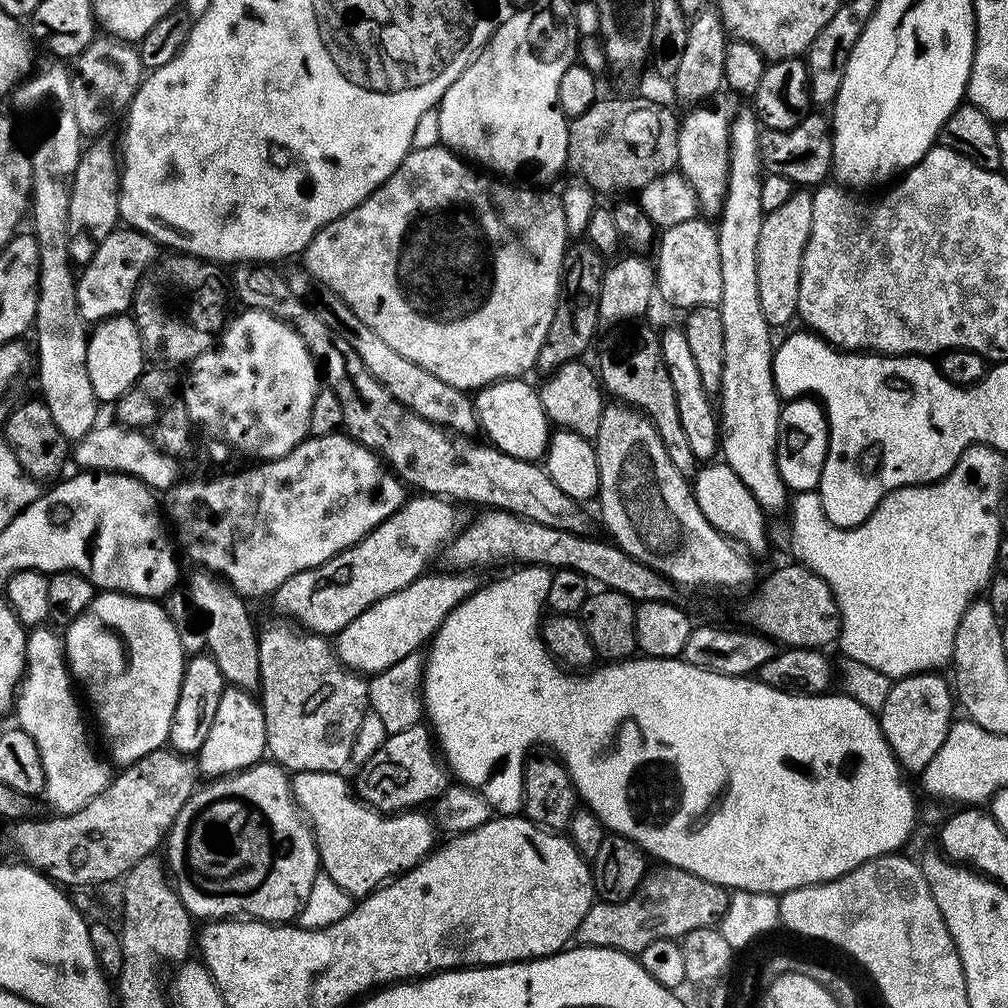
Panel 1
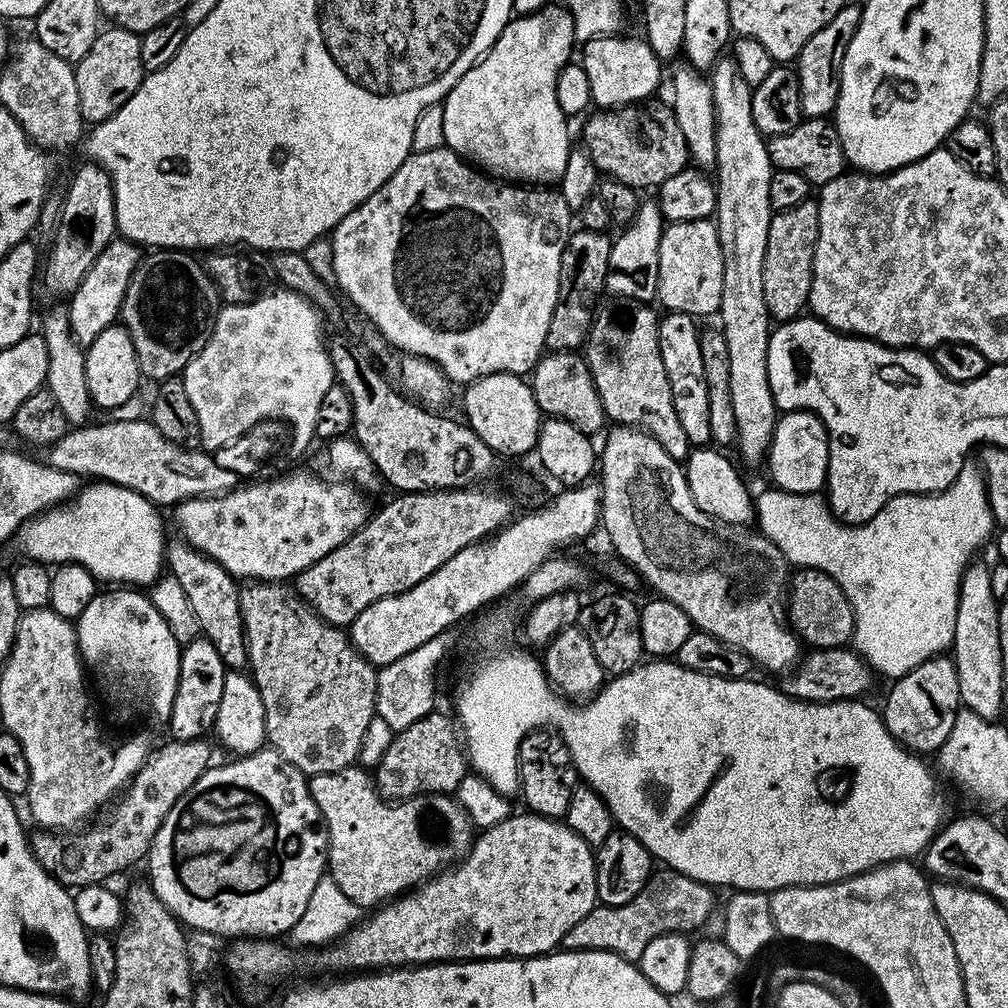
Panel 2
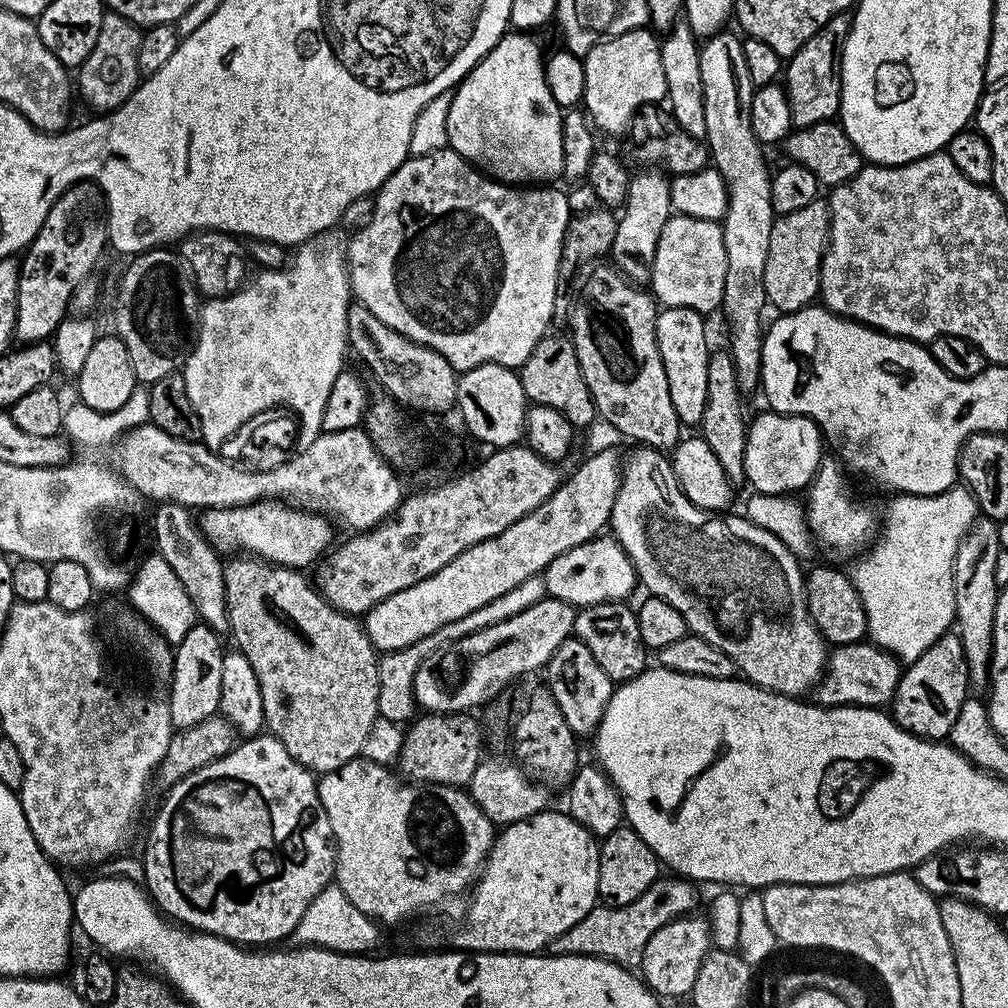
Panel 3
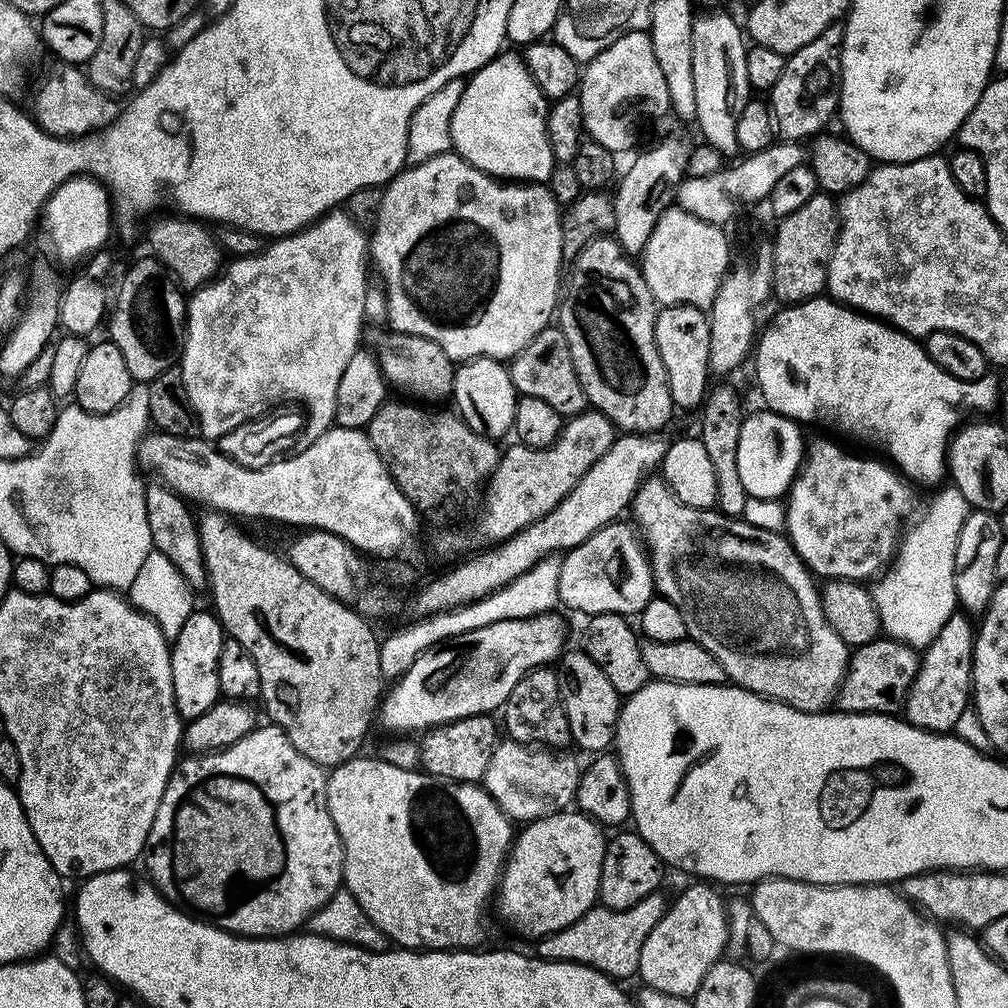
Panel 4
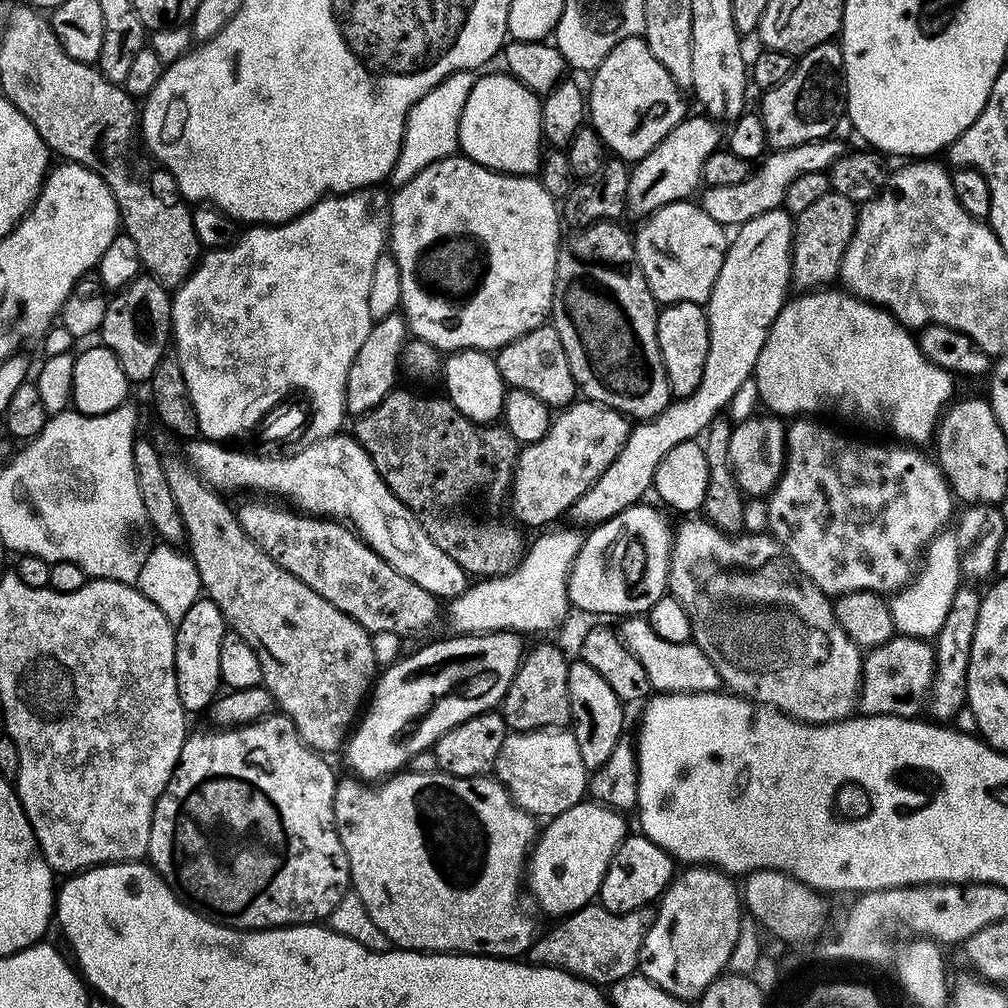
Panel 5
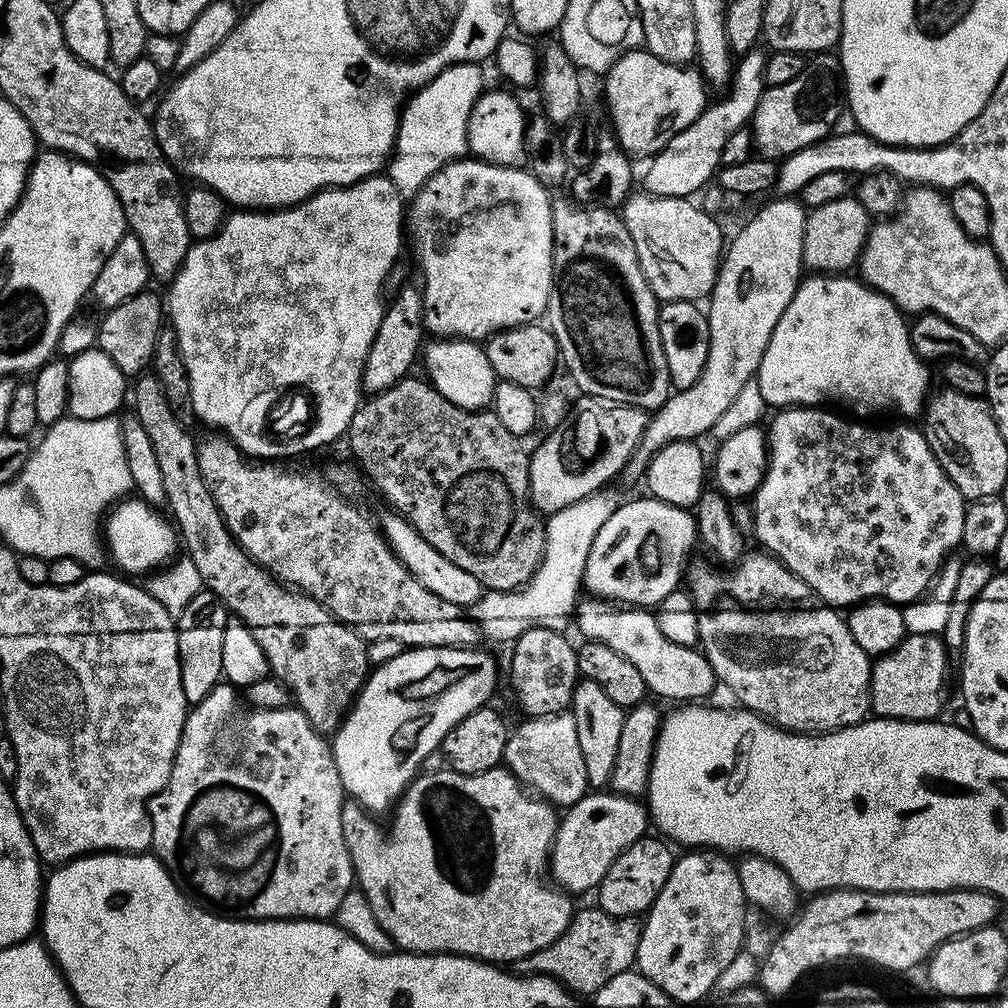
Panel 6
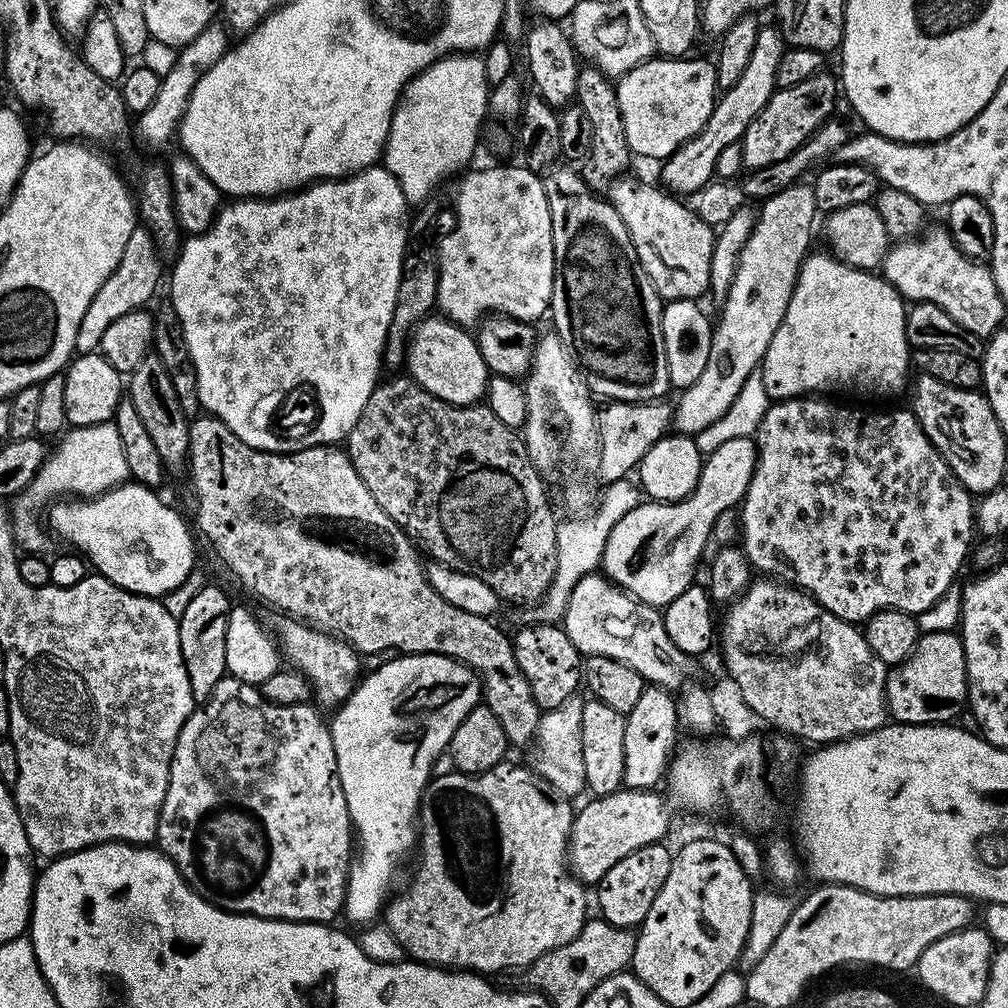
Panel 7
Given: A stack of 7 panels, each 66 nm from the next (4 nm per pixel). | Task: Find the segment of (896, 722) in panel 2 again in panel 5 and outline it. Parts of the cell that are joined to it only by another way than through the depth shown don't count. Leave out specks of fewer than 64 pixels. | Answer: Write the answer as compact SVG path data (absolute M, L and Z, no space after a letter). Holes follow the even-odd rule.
M961 586L957 589L954 602L950 602L950 610L946 610L946 622L942 622L942 630L934 637L936 673L932 691L928 694L926 712L936 722L955 721L958 712L966 705L970 650L974 646L974 626L978 626L978 610L982 599L981 589L976 588L979 587Z

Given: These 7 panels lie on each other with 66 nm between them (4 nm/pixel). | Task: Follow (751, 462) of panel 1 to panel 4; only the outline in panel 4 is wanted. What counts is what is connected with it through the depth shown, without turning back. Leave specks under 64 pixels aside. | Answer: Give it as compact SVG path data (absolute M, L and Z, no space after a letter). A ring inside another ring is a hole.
M704 12L692 22L694 98L698 105L695 127L700 127L703 143L714 146L724 157L732 158L740 143L740 115L746 110L754 90L746 75L746 32L728 12Z

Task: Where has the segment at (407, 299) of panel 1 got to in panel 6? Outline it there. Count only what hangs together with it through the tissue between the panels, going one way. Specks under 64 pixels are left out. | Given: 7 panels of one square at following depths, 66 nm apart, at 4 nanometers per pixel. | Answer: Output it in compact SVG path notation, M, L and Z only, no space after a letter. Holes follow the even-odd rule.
M461 158L450 162L446 166L442 166L442 170L438 170L438 174L434 174L424 183L422 190L418 190L418 194L413 196L406 208L406 232L412 236L412 252L416 255L416 264L420 267L420 276L424 279L424 288L422 284L422 299L424 302L424 318L423 327L432 331L431 335L436 338L463 338L466 340L474 340L477 342L487 341L488 337L504 331L505 328L517 328L519 324L530 324L539 321L541 317L548 311L548 299L552 293L552 200L550 199L549 189L543 188L532 176L532 173L520 166L505 166L502 164L490 164L486 160L477 160L475 158Z

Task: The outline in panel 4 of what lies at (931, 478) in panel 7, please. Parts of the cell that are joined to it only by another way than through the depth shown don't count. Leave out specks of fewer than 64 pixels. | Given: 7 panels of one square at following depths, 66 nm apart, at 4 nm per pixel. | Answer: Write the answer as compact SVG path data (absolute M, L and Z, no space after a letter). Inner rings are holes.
M832 440L807 441L804 465L786 493L784 528L792 548L813 577L868 582L868 579L879 577L893 563L905 527L904 519L916 504L917 489L903 472L880 460L855 456Z

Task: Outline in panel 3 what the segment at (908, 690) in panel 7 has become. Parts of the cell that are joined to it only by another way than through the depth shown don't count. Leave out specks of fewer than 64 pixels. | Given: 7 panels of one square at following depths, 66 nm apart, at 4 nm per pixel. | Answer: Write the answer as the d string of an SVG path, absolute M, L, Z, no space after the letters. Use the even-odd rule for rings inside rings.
M871 642L842 644L831 649L820 683L814 689L815 703L824 708L879 708L891 705L902 675L901 661Z

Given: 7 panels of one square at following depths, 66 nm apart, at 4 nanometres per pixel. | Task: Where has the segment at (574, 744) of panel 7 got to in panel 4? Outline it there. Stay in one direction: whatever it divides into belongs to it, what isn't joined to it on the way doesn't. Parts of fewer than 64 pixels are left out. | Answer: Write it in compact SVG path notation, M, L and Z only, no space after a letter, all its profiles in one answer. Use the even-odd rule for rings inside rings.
M501 739L490 758L490 766L486 766L482 787L513 822L527 822L563 812L576 799L582 764L572 756L560 755L564 754L557 754L544 746Z

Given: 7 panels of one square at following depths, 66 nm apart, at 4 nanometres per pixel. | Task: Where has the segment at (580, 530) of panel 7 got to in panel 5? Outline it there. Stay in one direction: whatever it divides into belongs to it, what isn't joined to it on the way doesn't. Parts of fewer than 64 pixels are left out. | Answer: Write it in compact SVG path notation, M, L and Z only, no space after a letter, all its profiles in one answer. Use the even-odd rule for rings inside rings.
M561 526L553 527L551 530L544 530L539 533L540 536L536 541L531 541L530 547L525 551L521 561L516 565L516 569L513 572L508 573L507 576L489 576L487 578L477 579L475 582L469 583L468 589L460 596L451 597L449 608L446 608L446 616L448 612L448 620L453 624L455 631L460 634L479 634L482 632L518 632L521 634L527 634L527 632L548 632L551 628L556 628L564 619L568 616L570 611L570 605L568 602L568 573L572 567L572 564L576 560L576 555L580 552L580 546L582 543L581 533L576 533L575 527L572 528L560 528Z

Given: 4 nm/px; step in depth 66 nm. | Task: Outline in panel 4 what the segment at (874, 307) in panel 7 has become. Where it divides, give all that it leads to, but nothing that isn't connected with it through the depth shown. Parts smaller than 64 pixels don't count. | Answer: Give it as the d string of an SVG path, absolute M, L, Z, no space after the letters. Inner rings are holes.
M831 298L807 300L781 309L769 322L768 329L759 333L754 348L756 384L768 403L765 404L767 411L797 422L825 420L860 440L880 444L883 455L917 485L939 485L939 480L946 476L948 442L956 429L973 414L991 413L988 411L995 406L1000 396L995 375L977 380L954 378L939 368L913 337L874 316L845 308Z

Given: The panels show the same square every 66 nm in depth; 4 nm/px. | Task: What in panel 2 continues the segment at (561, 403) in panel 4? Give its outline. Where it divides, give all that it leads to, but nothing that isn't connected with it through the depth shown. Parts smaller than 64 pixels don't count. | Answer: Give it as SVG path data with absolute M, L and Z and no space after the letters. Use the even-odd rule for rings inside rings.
M545 351L530 373L530 383L534 398L545 417L571 422L573 426L578 426L578 430L582 430L582 434L591 437L595 437L596 432L605 431L606 413L598 398L598 390L588 369L588 361L579 351Z

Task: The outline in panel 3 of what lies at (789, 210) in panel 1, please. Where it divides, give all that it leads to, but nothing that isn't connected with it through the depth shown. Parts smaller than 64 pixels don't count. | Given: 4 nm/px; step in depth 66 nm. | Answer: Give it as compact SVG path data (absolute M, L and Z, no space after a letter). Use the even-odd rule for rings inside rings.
M816 199L803 210L793 210L785 216L776 216L770 230L770 250L766 250L766 274L764 275L764 298L769 305L777 309L777 313L797 312L809 307L820 295L820 267L824 257L824 249L828 246L830 230L830 214L828 205L823 199Z

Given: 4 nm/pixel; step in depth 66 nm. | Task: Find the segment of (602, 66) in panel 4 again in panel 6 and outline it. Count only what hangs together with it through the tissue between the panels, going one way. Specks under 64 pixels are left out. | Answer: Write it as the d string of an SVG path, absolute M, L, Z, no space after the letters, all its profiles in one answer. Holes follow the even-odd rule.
M645 48L620 56L604 80L612 130L621 148L634 158L653 157L708 105L706 81L697 67L667 64Z

